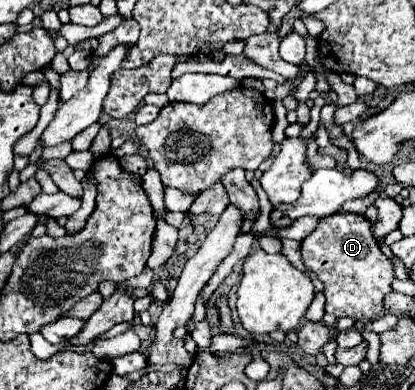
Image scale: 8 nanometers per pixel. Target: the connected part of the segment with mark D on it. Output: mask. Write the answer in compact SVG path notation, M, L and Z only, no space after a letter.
M332 214L318 222L316 230L302 240L302 262L306 268L314 270L318 278L324 284L326 294L326 312L334 314L336 318L352 318L356 328L366 326L368 322L374 322L384 312L384 296L392 292L392 280L394 276L394 264L390 258L380 250L372 222L368 222L364 216L358 214Z

